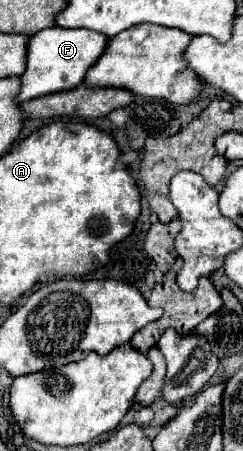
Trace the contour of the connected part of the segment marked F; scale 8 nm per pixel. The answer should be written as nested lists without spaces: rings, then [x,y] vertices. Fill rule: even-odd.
[[[52,26],[52,28],[32,34],[26,44],[26,70],[20,76],[22,86],[20,86],[20,92],[16,94],[16,102],[22,104],[46,94],[54,94],[58,90],[76,88],[84,80],[86,70],[104,52],[106,42],[108,38],[100,32],[66,30],[60,26]]]

